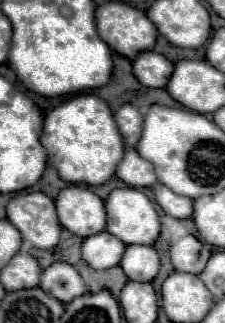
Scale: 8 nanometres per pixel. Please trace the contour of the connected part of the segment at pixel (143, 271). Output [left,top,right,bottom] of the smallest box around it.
[119,245,159,281]

